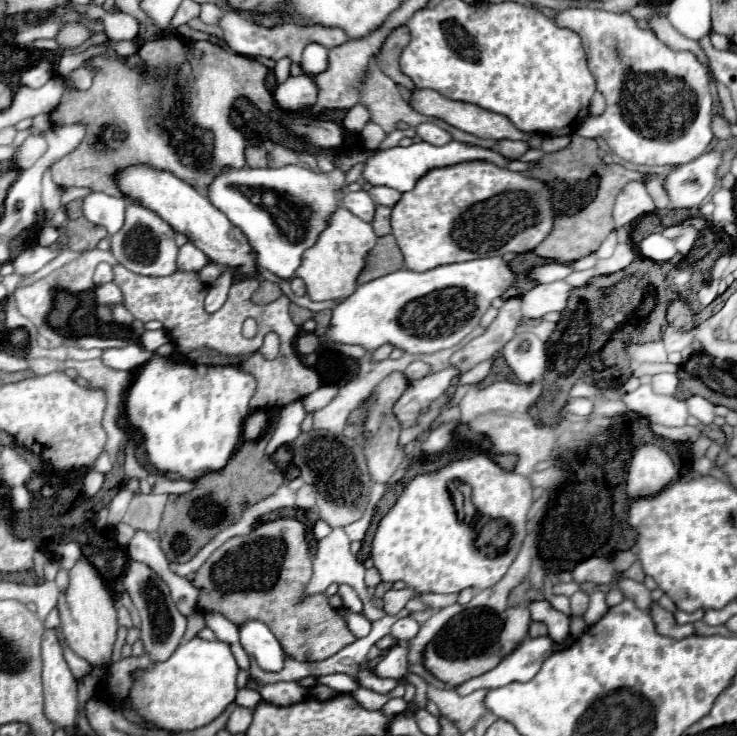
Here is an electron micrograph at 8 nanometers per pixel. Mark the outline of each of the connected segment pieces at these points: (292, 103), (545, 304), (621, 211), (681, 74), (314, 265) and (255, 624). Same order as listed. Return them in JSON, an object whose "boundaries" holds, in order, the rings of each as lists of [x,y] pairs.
{"boundaries":[[[[288,77],[286,83],[276,87],[274,101],[284,111],[304,111],[314,103],[316,93],[318,89],[314,81],[310,81],[310,77]]],[[[566,281],[536,285],[522,297],[524,317],[544,317],[550,311],[564,311],[572,289],[574,287]]],[[[630,181],[618,195],[616,205],[614,205],[614,223],[616,229],[632,225],[636,219],[640,219],[642,215],[650,215],[654,213],[654,203],[644,187],[644,183],[640,181]]],[[[564,9],[556,17],[556,25],[558,27],[572,29],[572,31],[576,31],[582,37],[584,51],[586,51],[586,59],[588,59],[588,69],[590,69],[590,73],[596,79],[596,89],[606,99],[606,111],[602,115],[598,115],[598,117],[592,117],[592,115],[586,117],[586,121],[578,127],[576,133],[580,137],[588,137],[588,139],[602,137],[608,143],[608,147],[612,149],[612,153],[616,153],[624,161],[630,161],[634,165],[648,165],[648,167],[654,167],[654,165],[682,165],[682,163],[694,161],[696,157],[700,157],[708,149],[710,141],[714,139],[714,133],[712,133],[712,119],[714,119],[712,87],[710,87],[710,79],[706,75],[706,69],[702,67],[702,63],[696,59],[694,53],[690,53],[690,51],[674,51],[668,45],[666,47],[648,47],[648,43],[650,43],[650,33],[648,31],[650,29],[636,27],[636,21],[630,15],[626,15],[626,13],[610,13],[610,11],[602,11],[602,9]]],[[[344,207],[334,213],[330,219],[330,227],[322,231],[318,243],[306,251],[302,257],[302,265],[296,271],[296,277],[304,279],[308,287],[308,297],[312,301],[342,301],[354,293],[358,275],[366,269],[366,261],[370,251],[374,249],[378,235],[374,233],[372,225],[358,219]]],[[[246,621],[238,625],[240,629],[240,645],[248,655],[254,655],[256,663],[264,671],[278,671],[284,665],[284,651],[268,629],[268,625],[260,621]]]]}

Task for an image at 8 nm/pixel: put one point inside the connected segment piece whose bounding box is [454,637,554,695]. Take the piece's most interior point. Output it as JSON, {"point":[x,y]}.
{"point":[524,662]}

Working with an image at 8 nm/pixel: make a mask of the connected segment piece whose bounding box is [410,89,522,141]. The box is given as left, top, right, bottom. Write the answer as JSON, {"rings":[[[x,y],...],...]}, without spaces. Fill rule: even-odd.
{"rings":[[[418,89],[416,93],[412,93],[412,103],[410,103],[416,111],[428,115],[428,117],[436,117],[436,119],[442,119],[446,121],[448,125],[456,127],[456,129],[462,129],[470,135],[476,135],[476,137],[482,137],[482,139],[494,139],[494,141],[500,141],[500,139],[512,139],[512,141],[522,141],[522,131],[516,129],[510,119],[506,119],[504,115],[500,113],[492,113],[492,111],[486,111],[478,105],[472,105],[472,103],[462,103],[462,101],[452,101],[452,99],[446,99],[444,95],[436,93],[436,91],[430,91],[430,89]]]}

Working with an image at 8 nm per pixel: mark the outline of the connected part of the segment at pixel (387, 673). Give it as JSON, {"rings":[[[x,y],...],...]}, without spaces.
{"rings":[[[396,645],[382,655],[382,661],[374,667],[374,673],[382,679],[394,679],[404,683],[408,675],[408,647]]]}

